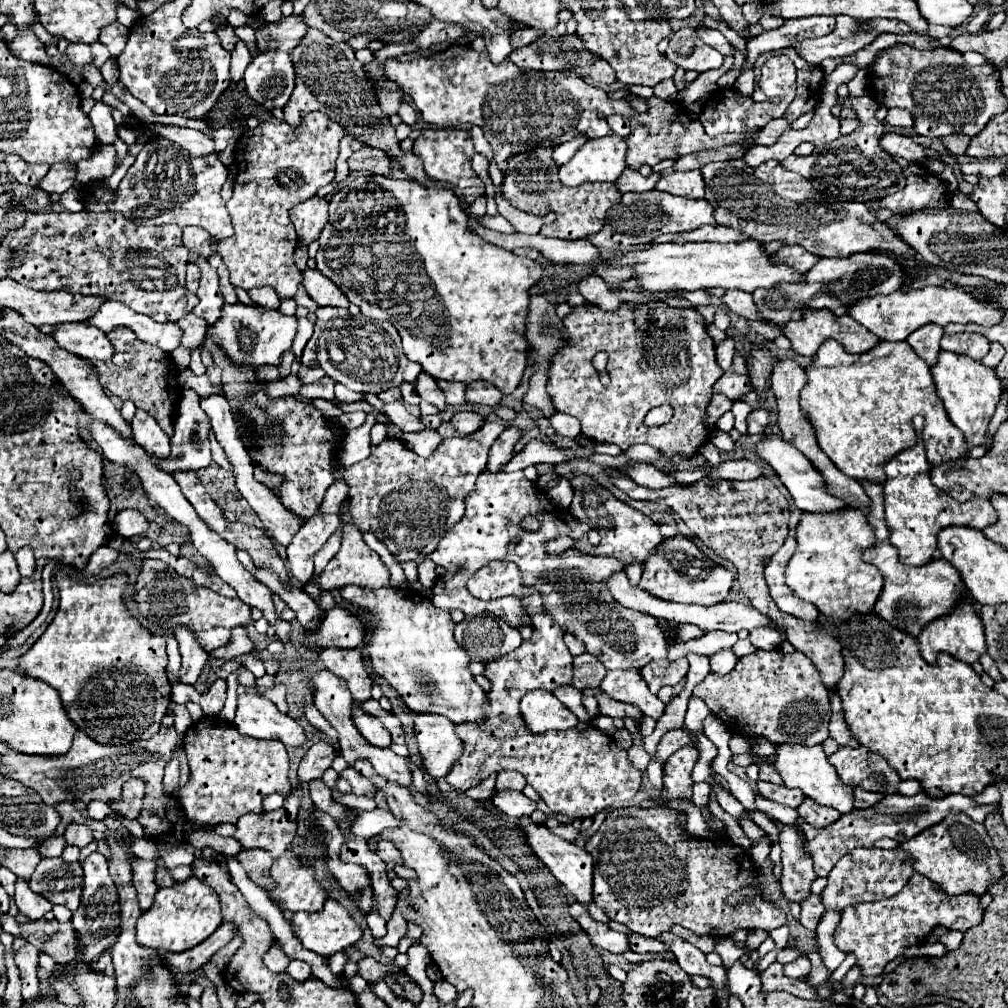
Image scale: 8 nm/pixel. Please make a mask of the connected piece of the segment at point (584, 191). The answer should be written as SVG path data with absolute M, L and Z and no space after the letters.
M531 148L527 152L519 152L507 160L507 172L501 184L501 196L515 206L517 210L543 216L549 210L557 214L553 224L541 228L539 234L549 238L563 238L563 240L579 240L585 234L599 232L605 220L607 208L621 200L621 192L617 190L615 182L593 182L581 186L565 186L559 180L559 166L553 160L553 148Z

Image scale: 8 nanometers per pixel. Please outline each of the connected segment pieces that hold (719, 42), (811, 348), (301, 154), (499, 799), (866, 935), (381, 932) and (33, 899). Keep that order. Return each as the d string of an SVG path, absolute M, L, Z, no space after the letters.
M699 26L699 28L695 28L695 32L697 32L697 36L699 36L705 44L713 46L713 48L719 50L723 56L733 54L733 46L727 42L727 38L725 38L719 30L713 30L713 28L707 28L707 26Z
M805 310L805 316L801 320L791 320L783 326L783 334L791 340L793 350L803 354L803 356L813 356L817 352L817 346L821 346L821 342L825 342L827 338L835 338L839 344L845 346L847 352L865 352L869 348L873 348L877 344L877 336L871 334L869 330L865 330L865 326L861 326L859 322L853 322L853 318L849 316L835 316L831 310Z
M319 110L305 114L299 126L269 118L257 128L243 132L235 150L239 174L235 176L233 196L225 204L233 218L235 234L217 244L233 286L245 290L253 286L271 286L279 298L295 296L301 284L301 272L293 262L297 236L289 220L289 208L311 198L321 186L335 178L335 160L343 134L345 128Z
M495 790L491 796L491 802L501 812L505 812L507 816L513 816L513 818L529 816L537 808L537 804L533 800L523 796L523 792L515 792L515 790Z
M915 872L903 890L887 898L885 902L871 902L861 906L847 906L841 912L841 920L833 934L835 944L843 952L853 952L857 956L857 966L861 966L863 976L879 976L887 962L905 952L913 944L921 944L933 926L941 924L949 930L969 930L983 920L985 910L981 908L981 898L977 894L949 896L937 888L935 882Z
M373 896L373 908L371 908L371 912L365 914L365 920L367 920L369 928L371 928L373 938L383 938L387 934L387 922L377 912L377 900L375 900L375 896Z
M17 878L17 882L15 882L15 896L13 898L19 906L19 912L23 912L29 920L43 918L43 914L53 908L53 904L47 898L33 892L29 888L29 882L21 880L21 878Z

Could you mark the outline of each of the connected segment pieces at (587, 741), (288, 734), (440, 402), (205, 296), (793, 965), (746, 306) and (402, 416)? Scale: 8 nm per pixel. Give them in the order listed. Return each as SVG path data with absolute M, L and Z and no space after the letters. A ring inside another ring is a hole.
M489 562L487 572L483 568L467 582L471 592L481 592L481 584L487 584L487 594L507 596L517 594L523 598L525 608L533 618L533 636L523 642L517 650L497 658L485 666L485 676L491 680L489 710L485 726L457 726L457 734L465 744L463 756L451 766L445 780L465 792L467 788L479 784L491 772L517 770L525 776L527 784L537 790L541 800L551 812L565 814L571 818L591 818L597 812L611 808L615 802L631 800L641 784L641 772L633 770L627 760L627 752L621 750L615 740L593 728L569 728L569 730L529 734L519 714L519 700L529 690L555 690L559 686L571 684L573 656L563 644L563 630L543 614L543 600L535 590L523 588L519 580L519 568L511 562ZM547 632L559 632L559 640Z
M261 694L237 696L233 724L245 736L281 740L285 746L301 746L305 742L303 728L293 718L279 712L277 706Z
M421 372L421 374L419 374L419 378L417 378L417 382L415 382L415 388L417 388L419 396L421 396L423 400L427 400L429 404L437 406L439 410L445 410L445 408L447 408L443 390L437 386L435 378L429 376L427 372Z
M189 250L189 264L199 266L199 270L201 270L201 284L197 290L199 304L193 308L193 314L203 318L207 324L215 324L217 318L221 316L221 306L225 304L221 290L219 290L217 270L211 268L209 260L201 254L197 254L195 250Z
M799 956L799 960L793 960L789 964L785 964L785 974L791 978L801 978L807 976L811 970L811 962L807 956Z
M727 290L721 296L721 302L735 314L747 318L747 320L761 320L761 316L757 314L757 308L753 304L751 294L745 294L741 290Z
M399 398L399 400L393 400L393 402L387 402L383 410L387 412L389 420L391 420L397 428L401 428L403 432L417 432L417 430L427 428L425 424L421 424L419 418L415 418L413 414L409 414L409 412L405 410L405 404L403 404L401 398Z

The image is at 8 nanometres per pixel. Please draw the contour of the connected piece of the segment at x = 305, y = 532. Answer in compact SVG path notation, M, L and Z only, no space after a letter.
M321 516L321 518L309 518L293 542L287 546L287 558L289 558L289 568L293 576L299 582L309 582L313 576L313 556L315 552L327 542L327 538L337 530L339 526L339 516Z

